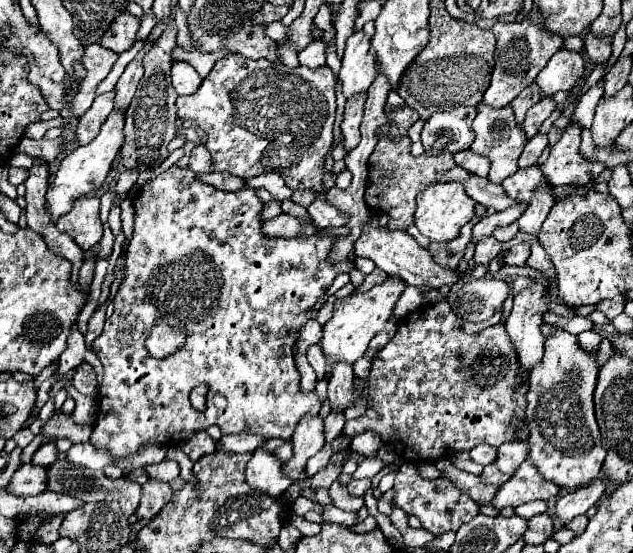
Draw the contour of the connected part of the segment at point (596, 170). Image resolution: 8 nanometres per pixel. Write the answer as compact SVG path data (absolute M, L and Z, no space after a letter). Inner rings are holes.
M568 125L562 133L562 139L550 149L550 157L540 167L552 185L586 185L596 181L606 169L604 163L588 161L580 155L580 133L580 125Z

